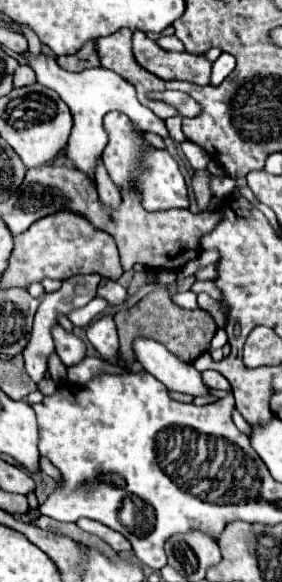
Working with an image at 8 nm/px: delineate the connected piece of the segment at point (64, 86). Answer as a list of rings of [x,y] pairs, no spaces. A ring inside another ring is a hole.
[[[26,54],[28,64],[32,66],[32,70],[36,72],[36,78],[42,86],[52,88],[60,94],[60,98],[68,104],[68,108],[72,110],[74,116],[74,128],[72,134],[68,138],[66,144],[66,156],[74,162],[74,166],[82,172],[86,172],[90,178],[94,178],[94,168],[96,168],[96,160],[102,154],[104,146],[108,144],[108,134],[102,126],[102,120],[108,112],[112,110],[120,110],[124,112],[130,120],[134,130],[142,130],[142,132],[154,132],[162,138],[168,136],[168,130],[164,126],[164,120],[154,116],[154,112],[150,112],[146,106],[142,106],[136,98],[134,86],[130,86],[122,76],[106,70],[106,68],[94,68],[94,70],[84,70],[84,72],[66,72],[62,70],[54,58],[42,54],[40,58],[32,58],[30,54]]]

